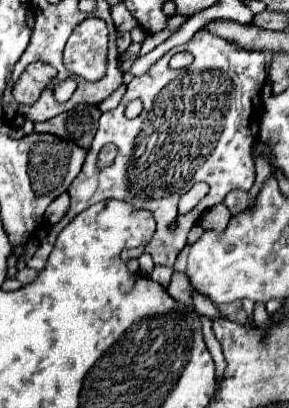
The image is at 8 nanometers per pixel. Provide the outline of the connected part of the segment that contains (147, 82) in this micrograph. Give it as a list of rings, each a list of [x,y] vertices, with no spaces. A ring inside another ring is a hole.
[[[206,29],[198,31],[188,43],[170,49],[156,65],[150,67],[146,75],[134,77],[128,83],[128,91],[114,111],[102,113],[98,133],[84,159],[82,171],[68,187],[70,211],[66,213],[62,223],[52,225],[48,233],[40,227],[32,235],[32,239],[26,241],[24,247],[16,247],[16,259],[24,255],[26,267],[40,271],[48,261],[58,233],[78,213],[98,201],[120,199],[130,203],[132,207],[150,211],[158,223],[152,241],[144,247],[122,251],[122,259],[138,259],[142,253],[150,253],[156,265],[172,267],[178,253],[186,245],[188,231],[192,229],[192,225],[198,223],[200,215],[212,205],[222,203],[230,191],[248,191],[254,185],[254,161],[250,159],[250,153],[260,129],[260,91],[264,87],[264,81],[264,59],[242,61],[238,55],[234,55],[234,49],[224,49],[224,39],[208,33]],[[180,51],[192,53],[192,65],[188,65],[186,69],[170,69],[170,57]],[[132,99],[142,99],[144,111],[136,119],[126,119],[124,109]],[[180,125],[184,125],[184,131]],[[106,143],[114,143],[118,153],[110,167],[98,169],[98,153]],[[190,177],[194,177],[194,183],[206,181],[210,185],[210,193],[196,209],[180,215],[178,199],[190,189]],[[170,225],[174,225],[174,229]]]

